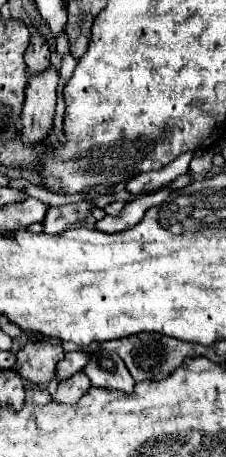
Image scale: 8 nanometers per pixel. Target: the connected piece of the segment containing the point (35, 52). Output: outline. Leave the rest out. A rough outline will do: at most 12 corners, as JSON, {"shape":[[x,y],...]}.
{"shape":[[37,31],[25,51],[27,77],[49,67],[49,45]]}

